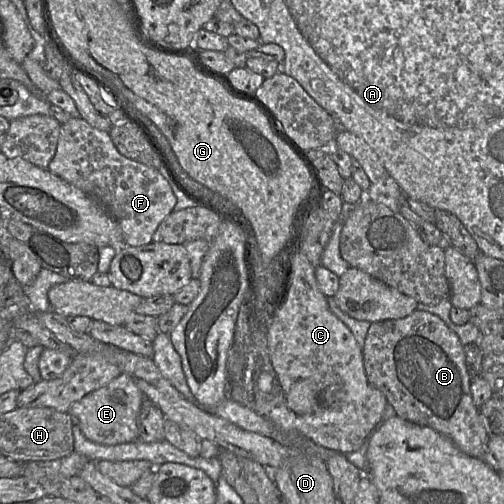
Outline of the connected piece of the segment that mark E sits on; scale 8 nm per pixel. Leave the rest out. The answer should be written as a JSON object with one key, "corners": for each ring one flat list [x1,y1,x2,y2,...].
{"corners":[[123,373,106,386,74,402,68,413,83,435,93,443,105,446,125,444,139,440,138,417,144,398,133,377]]}

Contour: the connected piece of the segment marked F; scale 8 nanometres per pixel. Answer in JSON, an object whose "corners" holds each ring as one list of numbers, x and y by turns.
{"corners":[[72,117,61,125,56,153,48,169,94,198,119,224,127,246,142,246,151,243,158,226,174,210,177,203,169,182,158,170,120,154,109,132,92,127,81,117]]}

